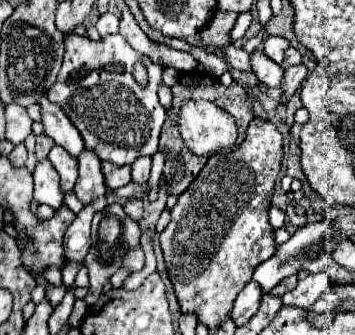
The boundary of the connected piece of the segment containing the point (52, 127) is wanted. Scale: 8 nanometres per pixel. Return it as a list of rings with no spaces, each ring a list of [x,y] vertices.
[[[46,96],[40,100],[42,106],[42,124],[44,132],[62,148],[68,150],[72,158],[78,158],[84,152],[84,142],[76,126],[68,120],[68,116],[60,110],[60,106],[46,100]]]

